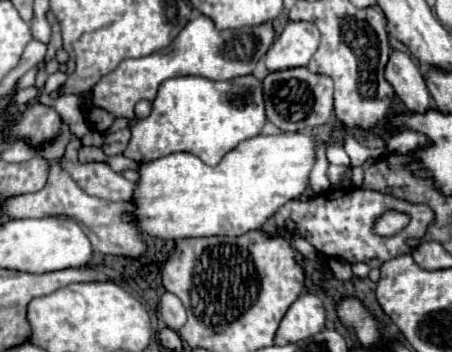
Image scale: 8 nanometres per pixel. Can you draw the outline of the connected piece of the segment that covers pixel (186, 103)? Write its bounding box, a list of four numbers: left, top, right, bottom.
[123,75,265,165]

